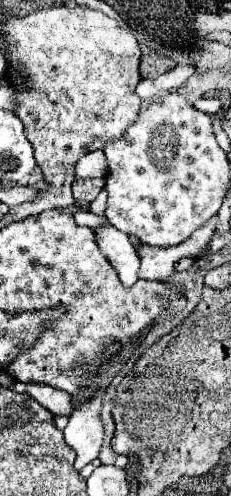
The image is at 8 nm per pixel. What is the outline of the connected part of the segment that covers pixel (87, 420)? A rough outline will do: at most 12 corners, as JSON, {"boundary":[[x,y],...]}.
{"boundary":[[96,391],[72,413],[64,429],[78,471],[102,451],[100,411]]}

